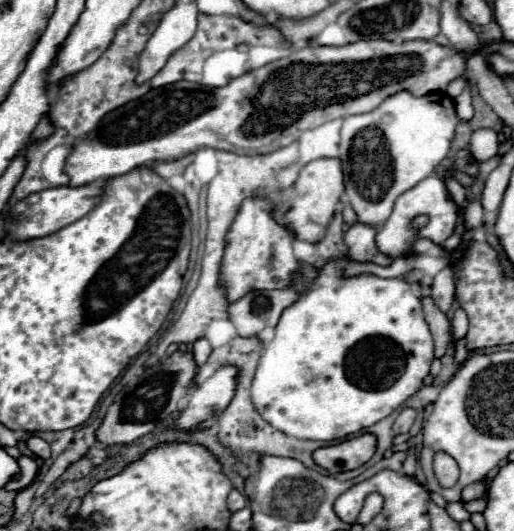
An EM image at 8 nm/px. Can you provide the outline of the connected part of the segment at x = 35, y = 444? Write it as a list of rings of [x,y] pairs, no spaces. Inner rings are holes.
[[[31,436],[31,438],[27,440],[27,446],[29,446],[29,450],[31,450],[33,454],[37,454],[37,456],[43,458],[43,460],[47,460],[49,454],[51,454],[49,444],[47,444],[43,438],[39,438],[39,436]]]

